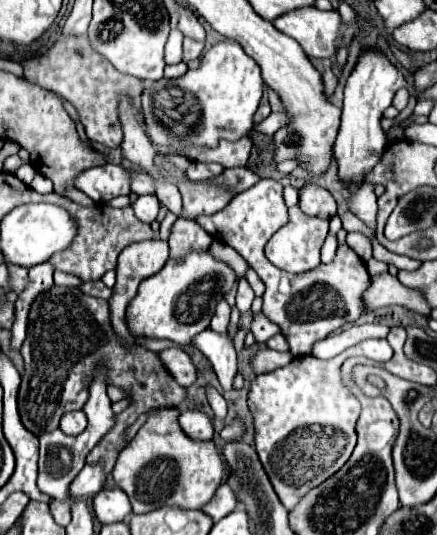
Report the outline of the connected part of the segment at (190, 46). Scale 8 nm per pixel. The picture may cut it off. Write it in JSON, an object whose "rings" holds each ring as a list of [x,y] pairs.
{"rings":[[[185,38],[183,40],[183,62],[189,62],[193,58],[199,58],[203,52],[203,42],[197,42],[193,38]]]}

